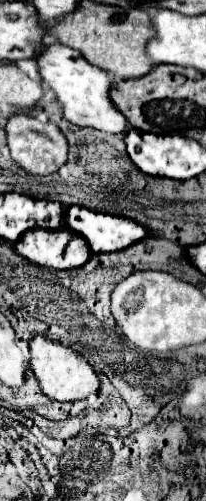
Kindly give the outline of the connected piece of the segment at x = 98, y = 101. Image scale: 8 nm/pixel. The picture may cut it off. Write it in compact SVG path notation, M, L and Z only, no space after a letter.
M45 44L37 52L35 62L39 66L43 84L55 92L63 114L71 124L89 126L111 134L127 132L127 120L123 118L123 114L119 114L119 110L115 110L115 106L111 106L111 100L107 100L107 90L113 82L109 74L105 74L97 66L91 66L83 60L83 56L77 50L67 48L63 44Z

